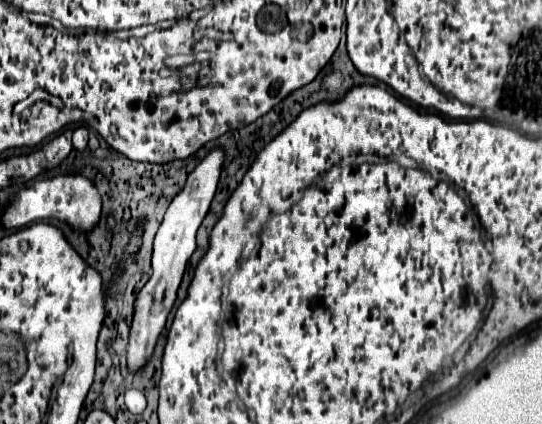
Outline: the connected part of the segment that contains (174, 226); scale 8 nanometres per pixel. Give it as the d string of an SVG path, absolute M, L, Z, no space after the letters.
M213 150L211 156L207 156L187 178L185 188L175 196L175 200L169 204L167 214L163 218L163 224L157 230L155 244L153 244L153 260L151 260L151 278L147 284L139 290L133 304L133 320L129 330L129 344L127 344L127 370L131 374L139 372L151 358L157 346L157 340L165 328L167 316L177 300L177 290L187 266L187 260L195 252L195 234L201 226L201 220L205 218L209 204L213 200L213 194L217 190L219 182L219 170L223 164L223 152Z

